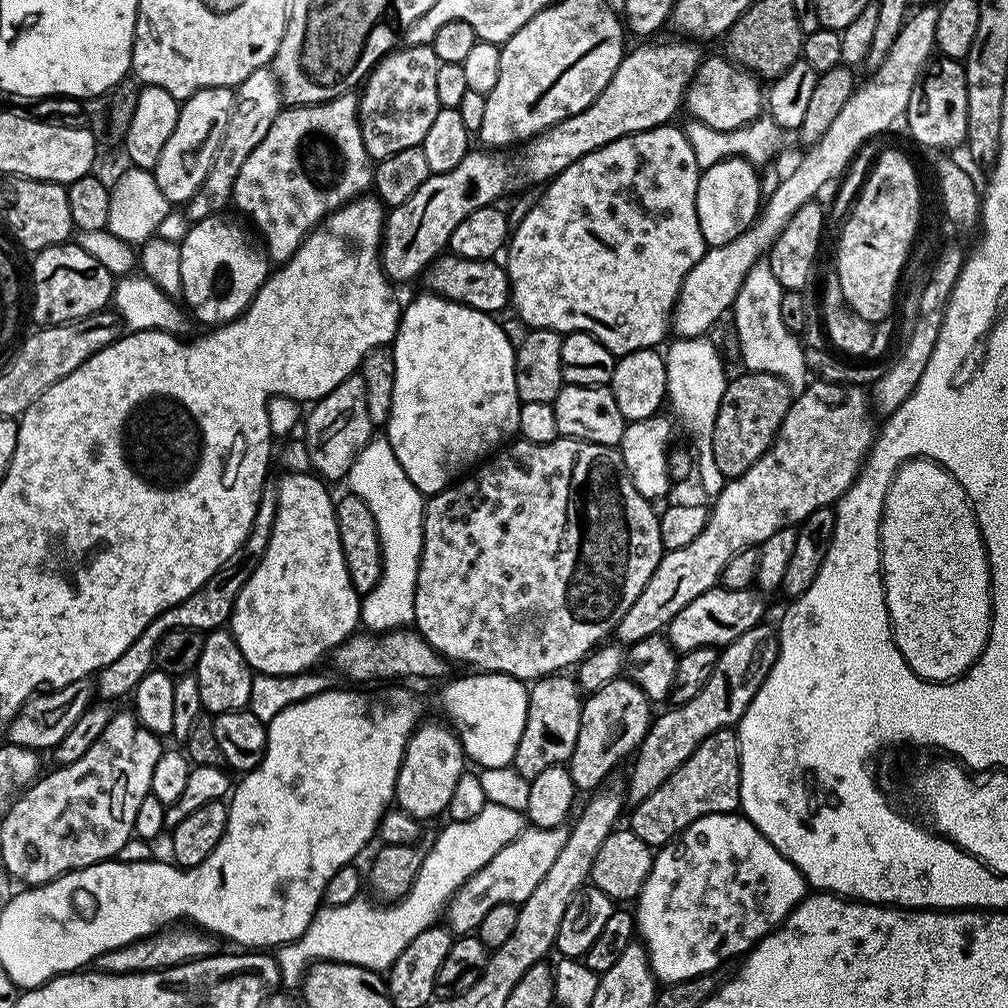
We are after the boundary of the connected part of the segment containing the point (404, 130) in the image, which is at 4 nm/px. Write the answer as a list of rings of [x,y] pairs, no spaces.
[[[400,46],[383,56],[368,73],[358,92],[360,101],[360,129],[362,142],[373,161],[379,162],[398,154],[398,150],[419,148],[423,145],[434,118],[440,113],[437,89],[438,61],[430,46]]]

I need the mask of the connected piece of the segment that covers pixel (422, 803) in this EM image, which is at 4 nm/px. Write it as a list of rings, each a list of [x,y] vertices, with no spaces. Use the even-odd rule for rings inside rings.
[[[444,722],[421,723],[408,739],[408,745],[404,747],[402,766],[396,779],[395,807],[421,822],[432,820],[435,816],[443,817],[450,806],[454,786],[465,770],[464,748],[451,727]]]

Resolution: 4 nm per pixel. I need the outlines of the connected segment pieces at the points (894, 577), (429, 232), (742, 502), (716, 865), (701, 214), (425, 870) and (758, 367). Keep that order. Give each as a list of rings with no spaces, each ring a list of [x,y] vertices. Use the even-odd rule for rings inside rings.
[[[927,458],[908,460],[894,474],[890,482],[890,490],[886,494],[880,523],[880,570],[884,578],[884,597],[887,600],[888,619],[892,623],[892,636],[896,640],[898,650],[903,654],[904,661],[908,663],[910,670],[918,679],[938,686],[950,686],[954,678],[973,668],[986,646],[988,631],[992,625],[992,594],[988,575],[988,551],[984,548],[984,539],[980,537],[976,513],[972,511],[968,495],[964,493],[959,482],[935,460]]]
[[[675,38],[676,40],[660,40],[657,44],[648,44],[652,42],[640,42],[636,49],[629,51],[622,58],[622,62],[618,66],[618,70],[614,70],[614,78],[610,78],[610,82],[604,88],[602,94],[598,94],[598,98],[594,98],[594,102],[590,102],[590,106],[586,106],[586,110],[582,110],[578,114],[574,114],[570,118],[566,118],[562,122],[558,122],[554,126],[550,126],[545,132],[540,132],[538,135],[533,136],[531,140],[527,141],[519,150],[513,151],[511,154],[505,154],[500,150],[480,150],[484,152],[476,152],[476,150],[470,150],[462,158],[462,162],[458,162],[458,166],[454,166],[454,170],[446,170],[445,172],[437,172],[429,176],[426,182],[422,182],[422,186],[418,186],[418,190],[414,190],[414,198],[406,198],[406,202],[402,202],[402,206],[391,209],[387,213],[384,222],[384,239],[380,241],[380,265],[384,268],[384,273],[388,275],[389,280],[393,282],[399,282],[399,280],[412,280],[421,275],[427,269],[428,265],[441,255],[447,249],[448,239],[450,234],[454,234],[454,229],[458,227],[458,222],[462,222],[462,218],[466,218],[466,214],[474,214],[474,210],[479,208],[487,208],[495,205],[496,200],[503,192],[508,192],[511,188],[524,188],[527,184],[540,184],[555,178],[562,170],[566,170],[566,166],[570,166],[574,162],[578,162],[578,158],[582,158],[586,154],[590,154],[594,150],[598,150],[602,146],[606,146],[610,142],[614,142],[618,138],[623,136],[629,136],[630,134],[638,134],[642,130],[654,130],[660,128],[662,125],[669,123],[673,118],[672,115],[676,111],[681,111],[684,104],[684,95],[688,93],[688,87],[690,82],[694,78],[694,74],[698,70],[702,59],[702,51],[700,52],[701,45],[693,42],[687,38]]]
[[[817,379],[815,383],[808,389],[805,387],[793,399],[775,440],[762,458],[758,458],[758,462],[754,462],[746,474],[731,477],[711,501],[708,521],[698,538],[694,538],[690,546],[682,546],[682,550],[665,552],[654,574],[650,574],[650,582],[646,582],[642,594],[634,598],[634,606],[630,606],[630,610],[626,610],[618,622],[614,636],[621,645],[627,646],[642,638],[663,633],[678,610],[690,606],[698,594],[706,594],[706,590],[719,585],[726,562],[730,562],[738,550],[755,548],[766,542],[770,534],[778,534],[778,530],[799,525],[807,516],[814,514],[814,510],[835,505],[844,491],[856,481],[860,467],[868,456],[868,449],[878,435],[877,425],[872,425],[874,409],[869,393],[859,384],[832,384],[822,379]]]
[[[710,814],[698,818],[653,855],[650,874],[634,901],[638,940],[648,952],[648,964],[657,981],[677,984],[703,972],[715,973],[723,960],[751,952],[763,936],[774,931],[797,908],[805,895],[804,875],[743,814]]]
[[[731,156],[701,171],[696,195],[696,209],[698,210],[698,226],[702,226],[702,238],[705,245],[714,248],[722,246],[726,242],[738,238],[738,234],[742,234],[751,224],[756,223],[762,207],[760,176],[756,172],[759,172],[757,165],[750,163],[749,160],[743,160],[740,156]]]
[[[487,804],[475,818],[466,822],[453,820],[436,836],[436,841],[424,853],[422,870],[414,878],[407,896],[376,908],[372,898],[357,898],[346,902],[346,906],[329,908],[321,906],[306,930],[292,944],[281,944],[275,949],[274,959],[280,971],[280,982],[285,989],[301,987],[305,972],[321,960],[337,960],[339,964],[353,964],[373,970],[387,970],[422,934],[422,930],[433,927],[430,917],[443,909],[453,894],[467,882],[498,850],[502,850],[526,827],[525,813],[509,810],[506,806]],[[412,908],[420,908],[424,916],[412,916]]]
[[[767,259],[757,260],[754,266],[750,266],[746,278],[742,278],[742,286],[730,309],[730,321],[736,327],[743,367],[749,372],[774,374],[785,380],[789,388],[796,390],[801,387],[800,368],[802,372],[805,346],[801,343],[801,337],[782,322],[781,301],[785,291],[778,278],[774,278],[774,270],[770,270]]]

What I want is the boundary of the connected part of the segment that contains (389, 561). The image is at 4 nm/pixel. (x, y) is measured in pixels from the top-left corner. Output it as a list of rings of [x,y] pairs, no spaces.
[[[376,434],[368,445],[356,455],[354,466],[350,466],[346,477],[351,495],[362,498],[374,514],[378,526],[378,538],[382,546],[384,569],[378,586],[360,602],[360,624],[374,633],[404,630],[414,621],[414,594],[422,550],[424,533],[424,506],[426,497],[406,478],[406,470],[394,458],[387,435]]]

